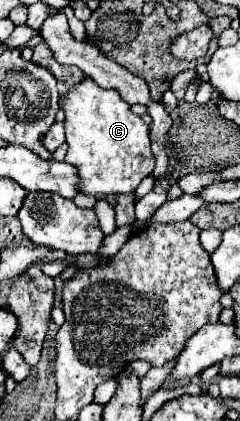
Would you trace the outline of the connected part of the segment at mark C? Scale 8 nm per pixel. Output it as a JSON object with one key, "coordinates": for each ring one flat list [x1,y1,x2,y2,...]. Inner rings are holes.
{"coordinates":[[91,77,75,83,63,97,61,109,65,111,65,135,67,135,67,157,65,161,79,169,79,191,87,195,109,195,109,193,131,193,137,185,153,171,155,159,151,155,149,125,131,111,131,105,125,103,115,89,99,87]]}

